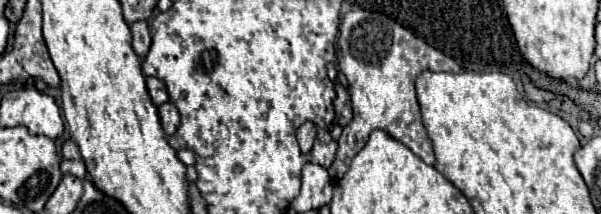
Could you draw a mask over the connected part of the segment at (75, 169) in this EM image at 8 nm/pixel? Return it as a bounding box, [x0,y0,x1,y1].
[60,159,86,179]

